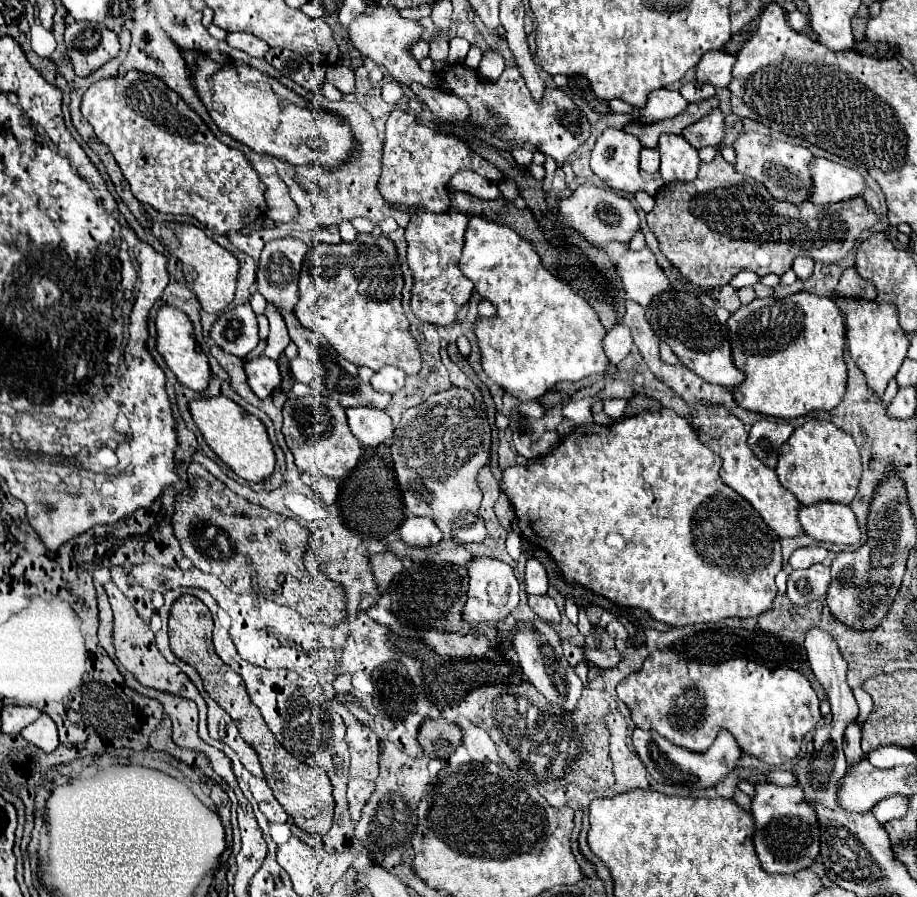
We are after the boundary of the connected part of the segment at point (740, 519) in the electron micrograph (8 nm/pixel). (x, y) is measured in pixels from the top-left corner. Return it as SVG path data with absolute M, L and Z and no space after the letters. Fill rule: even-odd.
M660 409L660 411L642 411L634 417L624 417L620 421L612 421L610 425L578 425L572 433L568 433L550 453L528 459L526 465L512 465L502 471L500 489L506 493L506 497L512 503L512 509L516 517L520 519L520 533L526 541L542 545L548 549L548 555L556 561L558 571L562 579L570 585L582 585L606 599L610 599L616 605L622 607L638 607L648 611L654 619L682 627L682 625L696 625L696 623L708 623L708 621L720 621L726 617L758 617L760 613L768 611L772 607L772 601L778 593L774 577L782 569L782 551L780 551L780 539L778 535L764 523L764 519L758 515L758 511L734 489L730 489L720 479L720 467L722 459L710 451L704 443L700 443L696 431L692 431L690 423L676 415L672 409ZM742 557L748 557L752 563L750 567L742 567L738 561Z

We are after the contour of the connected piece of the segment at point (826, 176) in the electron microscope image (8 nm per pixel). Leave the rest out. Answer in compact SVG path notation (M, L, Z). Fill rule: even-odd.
M814 159L814 163L810 163L810 171L814 179L814 191L810 201L814 201L816 205L848 201L864 195L866 191L864 177L858 171L848 169L840 163L828 159Z

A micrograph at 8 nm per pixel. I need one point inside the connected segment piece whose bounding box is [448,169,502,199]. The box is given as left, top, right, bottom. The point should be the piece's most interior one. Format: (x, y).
(468, 181)

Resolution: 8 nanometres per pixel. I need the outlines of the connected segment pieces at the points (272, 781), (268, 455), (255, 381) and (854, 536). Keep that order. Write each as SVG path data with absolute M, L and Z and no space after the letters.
M182 595L180 599L176 599L176 603L174 603L172 611L170 611L168 635L170 635L172 653L198 671L198 675L204 681L206 693L214 701L220 703L220 707L236 723L242 739L256 751L256 755L258 755L258 759L262 763L264 779L270 785L270 789L274 791L274 797L284 807L284 811L294 819L294 823L302 831L306 831L306 833L310 833L314 837L322 837L330 829L332 813L334 813L334 799L332 799L330 779L326 777L326 773L322 769L310 767L310 765L300 763L298 759L294 759L274 739L274 735L268 729L268 725L264 723L260 711L250 701L240 675L234 673L232 667L222 663L222 659L216 655L214 645L212 645L212 615L210 615L208 607L200 599L192 597L192 595Z
M208 397L208 399L192 399L188 403L190 415L200 429L208 447L242 479L246 481L262 481L274 471L274 449L268 439L266 427L262 421L244 411L240 405L226 397Z
M260 355L258 359L244 361L248 385L258 399L266 399L280 385L280 371L274 359Z
M818 503L800 507L800 523L806 535L836 545L856 545L862 539L858 519L848 505L842 503Z

